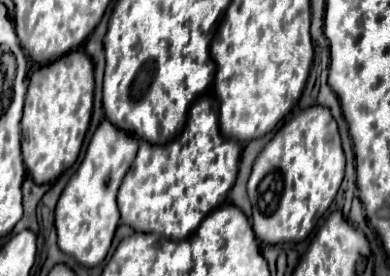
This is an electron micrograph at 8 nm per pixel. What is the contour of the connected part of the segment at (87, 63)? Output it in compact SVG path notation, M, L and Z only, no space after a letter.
M74 50L32 74L22 116L22 156L28 176L36 184L54 182L78 160L90 126L92 104L94 64L82 50Z

